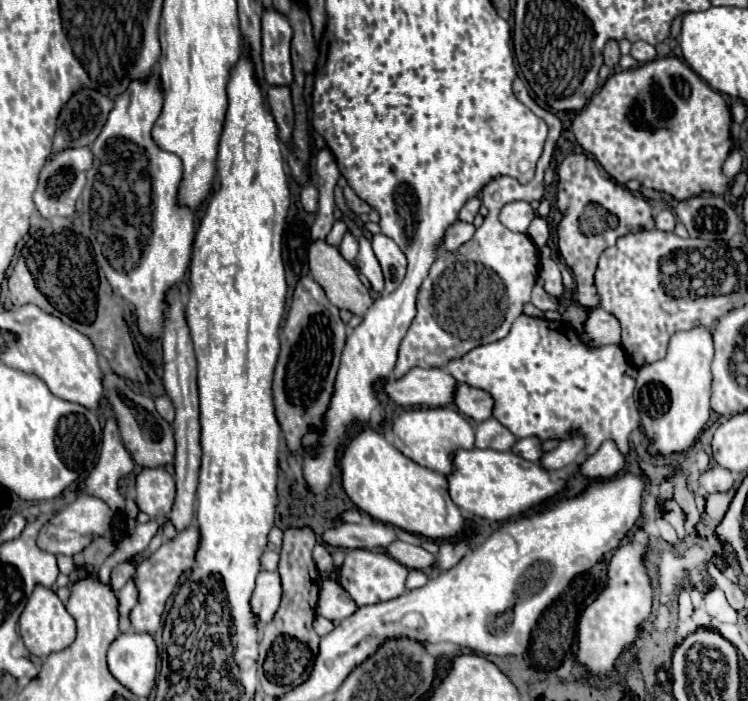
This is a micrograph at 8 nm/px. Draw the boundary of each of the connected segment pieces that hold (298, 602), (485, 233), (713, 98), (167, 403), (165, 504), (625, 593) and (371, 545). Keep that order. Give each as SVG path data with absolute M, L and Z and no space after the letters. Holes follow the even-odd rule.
M286 529L284 533L284 545L280 553L280 565L278 573L282 579L282 603L280 609L276 611L272 623L266 627L268 635L290 635L302 643L308 645L312 651L312 657L318 653L318 643L320 637L312 629L312 619L314 619L314 607L318 603L318 589L320 589L320 573L312 561L312 549L316 545L316 537L312 529Z
M520 77L514 79L514 95L522 101L536 117L544 119L548 125L548 137L544 151L536 165L536 175L530 183L522 185L516 179L502 175L492 179L482 189L482 203L488 207L484 223L476 229L474 237L458 247L458 251L442 251L436 263L430 267L428 277L424 279L418 293L418 315L414 317L406 337L400 343L398 363L394 367L394 379L406 375L412 367L444 367L450 359L466 355L470 349L494 343L508 335L510 325L522 313L522 307L530 301L530 291L538 275L538 249L528 235L514 233L498 221L500 209L510 201L540 201L544 195L544 171L550 165L554 145L560 137L562 123L556 115L536 105L528 95L528 89ZM448 275L454 275L450 279Z
M674 55L612 73L602 89L572 121L578 145L588 151L618 185L626 185L630 179L636 179L642 187L664 191L676 201L690 199L702 191L712 191L716 195L724 195L728 191L730 179L722 173L722 163L732 149L730 127L732 113L722 93L708 87L700 75Z
M158 397L156 399L156 409L164 419L168 419L168 423L174 421L174 405L172 405L172 401L168 397Z
M148 469L136 475L136 505L150 517L166 517L174 503L174 479L162 469Z
M638 529L634 533L634 541L620 545L608 567L608 583L600 597L584 609L580 615L578 631L578 661L594 675L614 675L614 663L620 657L622 649L628 647L636 637L642 621L650 617L652 611L652 587L644 567L644 553L648 547L648 533Z
M378 521L360 525L336 525L322 533L322 543L340 549L378 549L396 539L394 531Z

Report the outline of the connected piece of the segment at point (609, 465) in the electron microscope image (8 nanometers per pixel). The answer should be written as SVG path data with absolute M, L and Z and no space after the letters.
M608 441L580 463L580 473L586 479L612 479L612 475L618 475L624 469L624 463L624 455L616 447L616 443Z

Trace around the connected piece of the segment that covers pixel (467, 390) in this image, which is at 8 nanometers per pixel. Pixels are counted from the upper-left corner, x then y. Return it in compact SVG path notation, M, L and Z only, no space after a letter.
M460 383L458 391L456 391L456 407L466 417L474 419L476 423L482 423L484 419L492 417L494 399L490 393L482 391L482 389L472 389L472 387Z

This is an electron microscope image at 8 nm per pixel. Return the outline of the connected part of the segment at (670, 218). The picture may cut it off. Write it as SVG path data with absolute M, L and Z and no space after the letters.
M660 211L660 213L656 213L654 221L656 221L656 227L662 229L662 231L672 231L674 225L676 225L676 219L674 219L674 215L672 215L670 211Z

